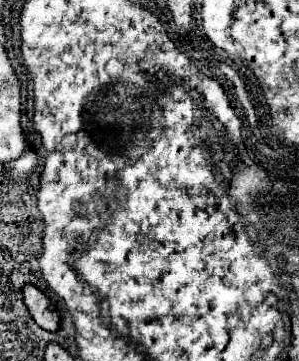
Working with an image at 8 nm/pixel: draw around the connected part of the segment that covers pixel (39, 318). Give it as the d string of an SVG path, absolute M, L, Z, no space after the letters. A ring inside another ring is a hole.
M25 285L23 287L23 303L27 305L31 317L35 323L47 331L57 331L61 313L55 309L55 305L49 301L45 293L41 293L35 285Z

